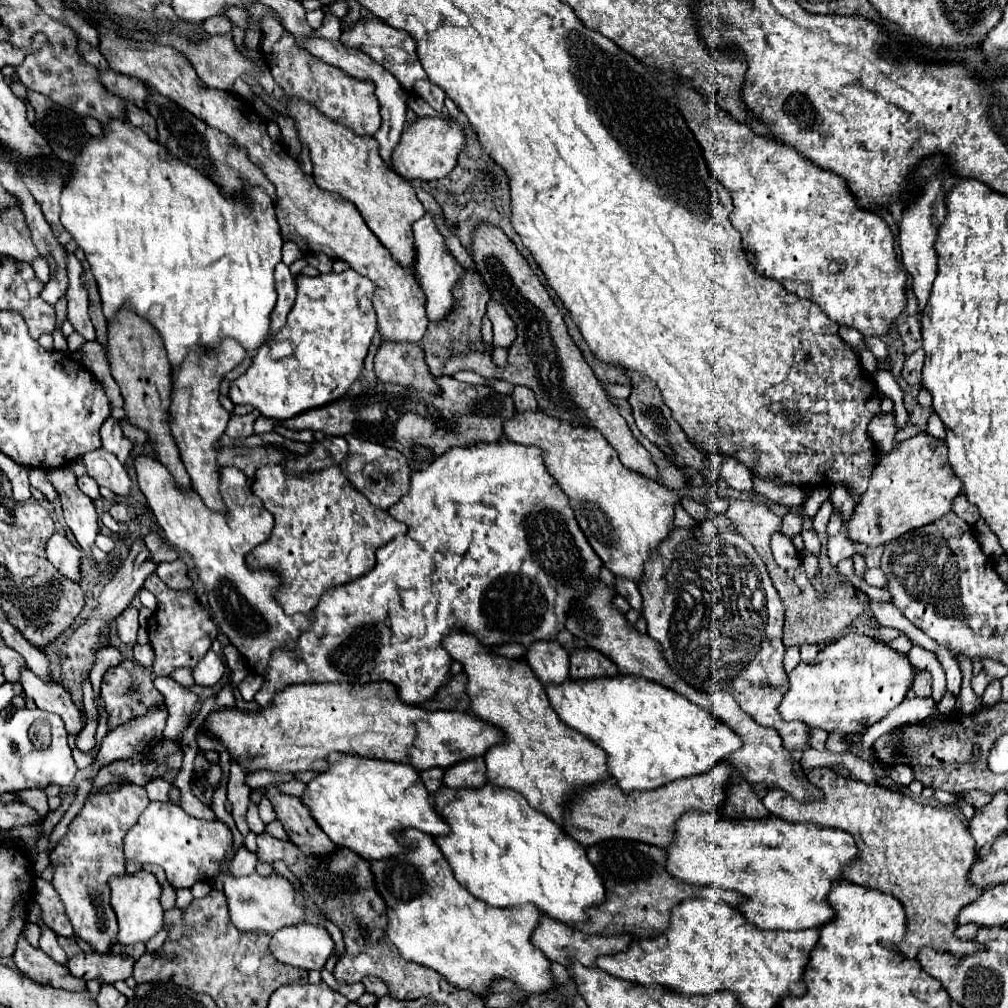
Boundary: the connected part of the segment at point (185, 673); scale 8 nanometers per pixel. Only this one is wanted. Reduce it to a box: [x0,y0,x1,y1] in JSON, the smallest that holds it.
[169,668,195,688]

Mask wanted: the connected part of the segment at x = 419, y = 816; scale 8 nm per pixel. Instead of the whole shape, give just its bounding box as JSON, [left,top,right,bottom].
[299,754,449,860]

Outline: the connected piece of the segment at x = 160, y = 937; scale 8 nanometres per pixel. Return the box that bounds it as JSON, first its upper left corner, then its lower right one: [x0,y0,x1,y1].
[146,928,168,952]

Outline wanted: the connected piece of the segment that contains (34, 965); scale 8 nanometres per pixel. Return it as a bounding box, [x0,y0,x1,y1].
[13,934,87,990]

